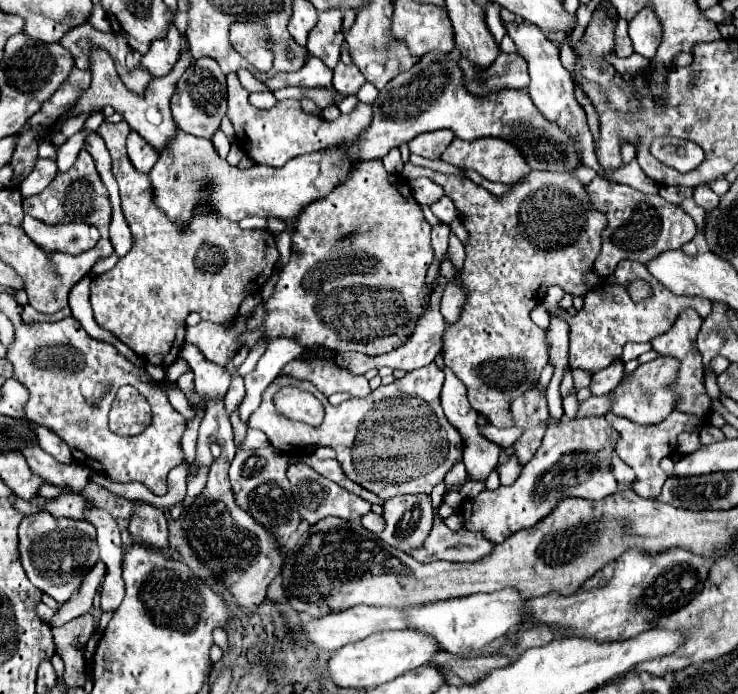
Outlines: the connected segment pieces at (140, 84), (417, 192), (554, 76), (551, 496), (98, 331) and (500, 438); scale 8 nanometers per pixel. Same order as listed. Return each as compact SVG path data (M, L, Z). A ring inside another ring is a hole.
M120 63L120 67L116 67L116 71L118 71L118 75L120 75L124 85L130 91L138 95L144 94L148 81L152 79L152 75L148 75L148 71L140 71L140 67L136 67L132 73L130 73L130 71L126 71L124 63Z
M426 177L410 181L410 189L412 189L414 199L418 203L424 203L424 205L432 205L432 203L440 201L440 198L445 195L445 191L440 185L436 185L434 181L430 181Z
M504 23L504 27L506 27L506 33L510 35L510 39L516 43L518 53L528 63L528 73L530 73L530 81L532 81L528 87L528 93L530 93L532 101L536 103L536 107L540 109L540 113L546 119L556 121L560 127L564 127L564 131L572 133L572 137L576 139L576 145L580 147L582 163L586 167L594 169L599 176L607 178L606 170L598 163L596 153L594 153L592 135L590 135L590 129L586 123L586 113L574 99L574 85L570 79L570 73L560 63L560 49L554 43L550 43L538 27L532 27L532 23L520 23L520 25L518 23Z
M584 417L584 419L562 419L556 425L546 429L546 437L536 451L536 455L522 467L520 477L512 485L500 485L498 489L482 491L478 497L462 504L464 529L482 533L492 543L502 543L506 537L520 529L534 527L538 521L548 517L554 507L566 497L582 497L582 499L604 499L618 489L618 483L610 469L610 455L616 443L616 431L608 429L608 421L604 417Z
M84 277L82 281L78 281L78 283L72 287L68 301L70 301L72 315L82 323L82 327L86 329L86 333L88 333L90 337L112 343L112 345L114 345L126 359L130 359L134 365L140 363L138 355L134 355L128 345L124 345L118 337L112 337L112 333L106 333L106 331L102 331L102 327L96 325L96 321L94 321L94 317L92 317L92 309L90 309L90 277Z
M492 425L482 427L482 435L484 435L488 441L498 443L502 449L514 445L514 441L518 441L518 437L522 435L520 431L522 431L520 427L510 427L510 429L498 429L498 427L492 427Z

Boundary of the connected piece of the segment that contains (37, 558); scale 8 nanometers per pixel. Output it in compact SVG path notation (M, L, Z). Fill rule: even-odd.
M38 511L26 515L18 527L18 551L22 567L28 579L54 597L58 603L66 603L80 587L84 575L98 561L98 545L96 545L96 529L86 521L64 519L64 529L58 529L58 519Z

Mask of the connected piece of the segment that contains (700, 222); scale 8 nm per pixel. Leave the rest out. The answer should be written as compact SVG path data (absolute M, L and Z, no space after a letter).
M684 199L684 201L682 201L682 209L684 209L692 219L694 219L698 231L702 231L702 229L704 229L704 217L706 217L704 209L698 207L698 205L694 203L694 199Z

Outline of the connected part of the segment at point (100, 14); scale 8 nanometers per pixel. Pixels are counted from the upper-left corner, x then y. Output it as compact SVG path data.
M100 4L93 5L92 8L92 15L90 16L90 19L88 22L96 29L100 31L109 31L111 29L110 21L108 17L106 16L105 11L103 10L102 6Z

